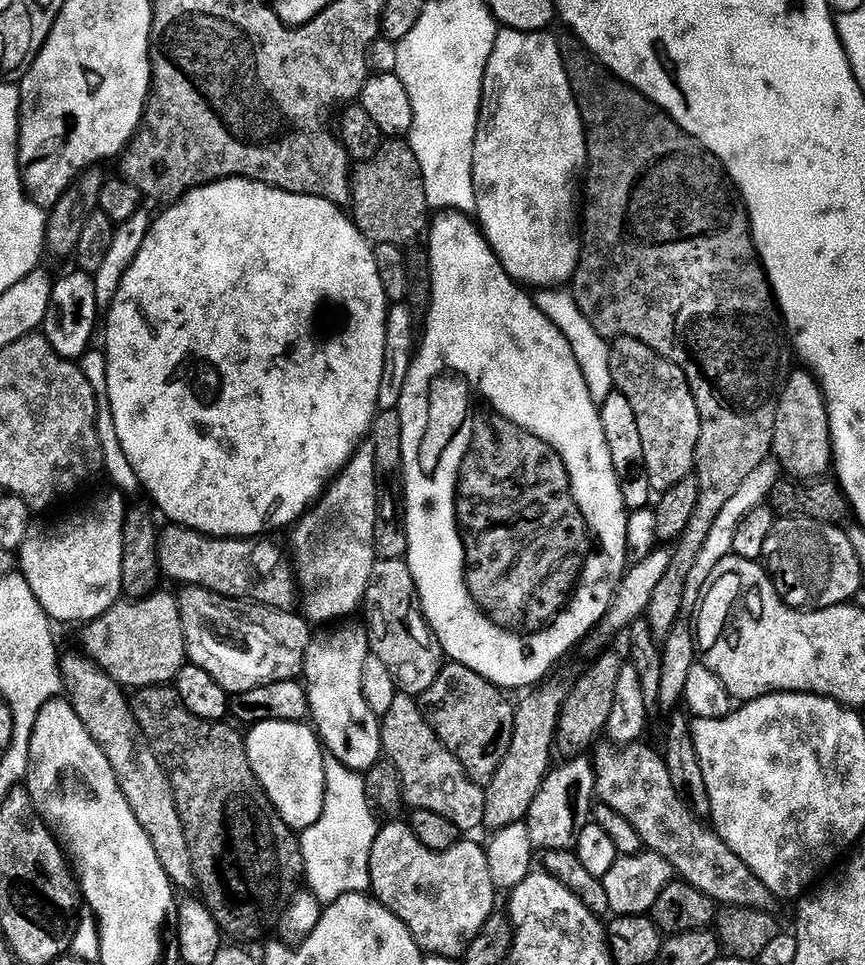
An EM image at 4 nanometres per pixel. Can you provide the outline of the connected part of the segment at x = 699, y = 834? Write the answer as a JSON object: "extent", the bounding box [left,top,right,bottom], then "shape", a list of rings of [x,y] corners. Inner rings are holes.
{"extent":[595,742,773,910],"shape":[[[644,742],[621,750],[607,747],[595,749],[596,796],[599,803],[618,810],[618,814],[638,830],[647,851],[666,858],[679,879],[702,890],[702,894],[715,900],[717,905],[765,910],[773,907],[772,891],[752,873],[742,858],[738,858],[738,854],[734,854],[734,850],[730,850],[730,846],[726,846],[726,842],[722,842],[715,828],[695,816],[682,802],[670,782],[665,757],[659,751],[656,753],[654,749],[647,748]]]}

